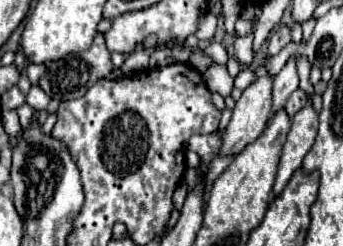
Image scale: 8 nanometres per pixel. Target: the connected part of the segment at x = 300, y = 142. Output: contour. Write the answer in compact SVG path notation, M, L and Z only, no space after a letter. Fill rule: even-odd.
M308 103L304 109L300 109L292 117L290 133L288 133L286 143L282 147L278 173L276 173L276 183L274 183L274 189L272 189L274 197L284 191L292 173L302 167L302 159L310 151L310 147L314 143L314 137L316 137L316 131L318 131L318 115L314 113L312 105Z

